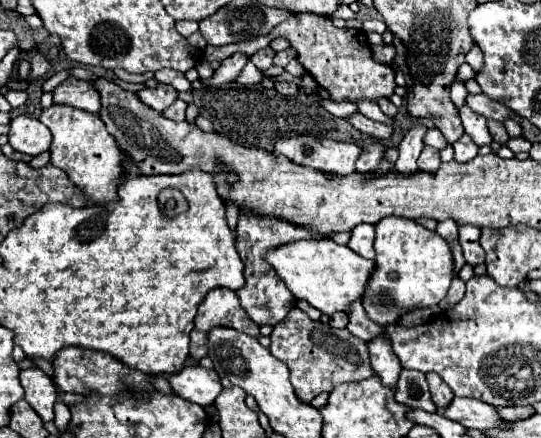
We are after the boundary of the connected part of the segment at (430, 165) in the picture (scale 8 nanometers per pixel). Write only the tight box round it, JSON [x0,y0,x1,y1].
[418,147,440,173]

